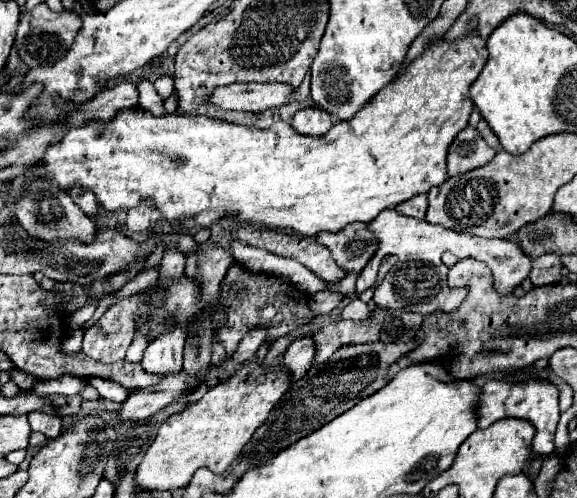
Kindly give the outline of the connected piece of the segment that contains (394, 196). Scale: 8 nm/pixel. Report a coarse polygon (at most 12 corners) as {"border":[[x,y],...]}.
{"border":[[436,42],[304,136],[142,108],[70,126],[36,180],[108,212],[300,236],[448,178],[484,66]]}

